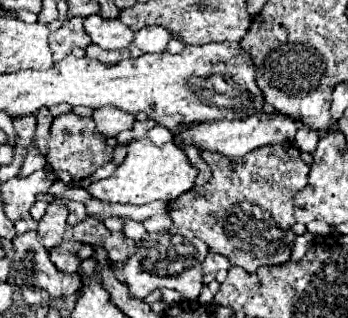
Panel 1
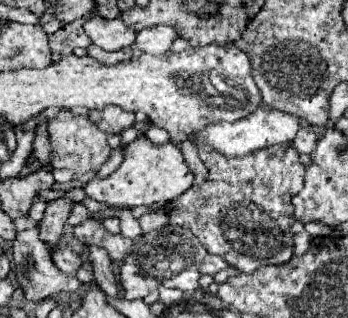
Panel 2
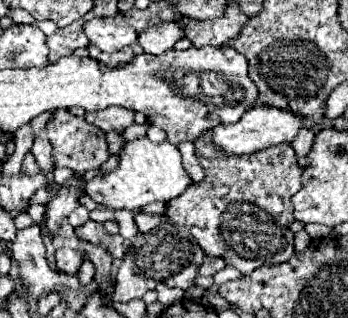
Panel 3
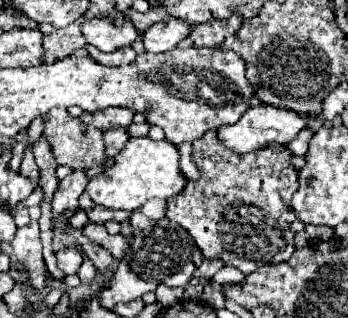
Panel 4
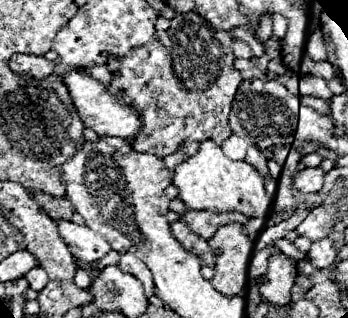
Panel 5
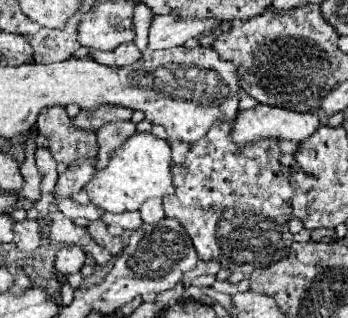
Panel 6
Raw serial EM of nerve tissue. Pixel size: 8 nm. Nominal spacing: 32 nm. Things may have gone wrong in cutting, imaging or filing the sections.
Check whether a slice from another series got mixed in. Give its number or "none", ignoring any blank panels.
none

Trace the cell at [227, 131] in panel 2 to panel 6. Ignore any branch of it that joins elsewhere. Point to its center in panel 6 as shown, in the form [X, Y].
[262, 121]

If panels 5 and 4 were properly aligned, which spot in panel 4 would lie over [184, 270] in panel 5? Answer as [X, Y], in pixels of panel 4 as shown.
[89, 93]

